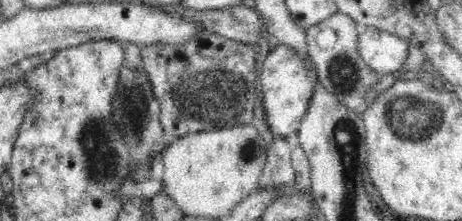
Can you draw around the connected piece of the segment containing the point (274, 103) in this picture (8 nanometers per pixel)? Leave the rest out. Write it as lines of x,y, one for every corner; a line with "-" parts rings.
277,45
263,61
263,71
258,77
262,89
259,95
262,97
267,125
275,137
296,138
302,117
307,113
317,81
317,71
309,68
305,61
311,61
310,57
301,58
293,48
287,48
286,45

